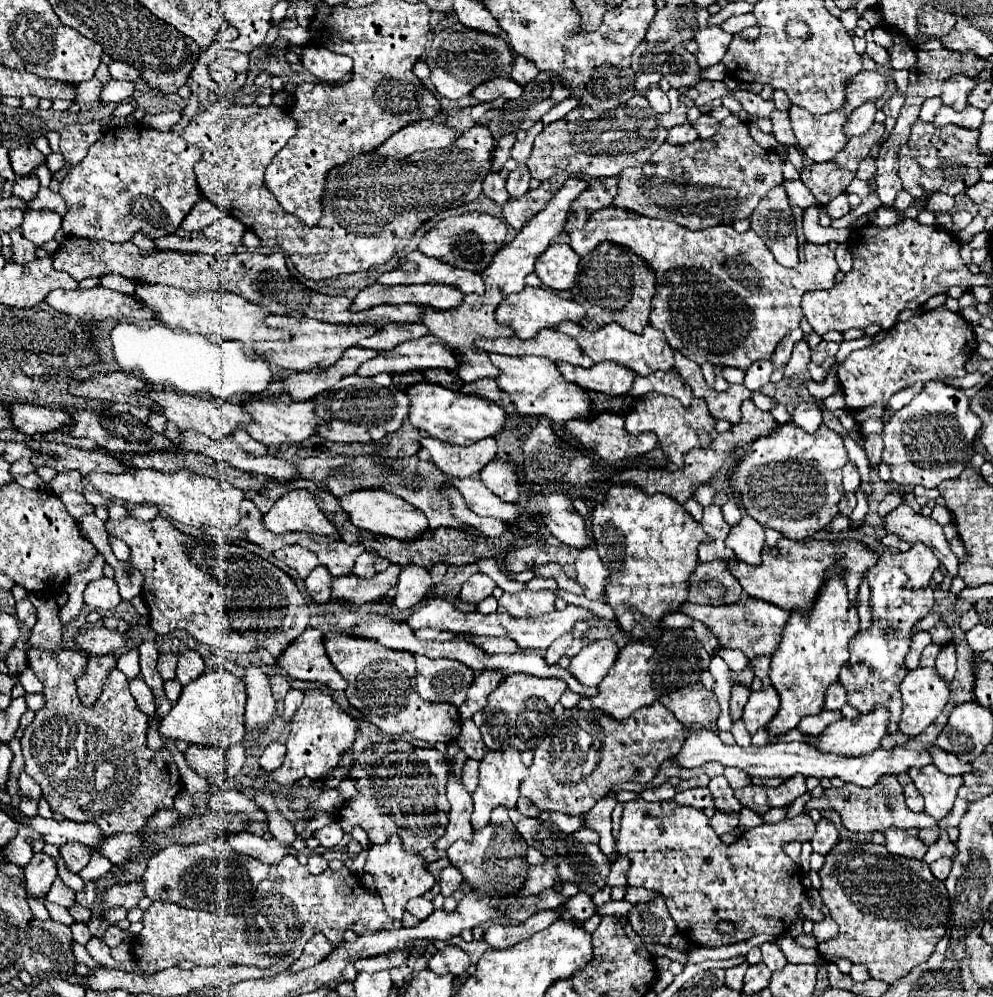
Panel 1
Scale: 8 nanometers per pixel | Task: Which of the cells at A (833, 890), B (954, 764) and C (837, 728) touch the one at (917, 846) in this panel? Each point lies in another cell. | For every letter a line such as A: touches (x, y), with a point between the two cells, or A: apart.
A: touches (900, 856)
B: apart
C: apart

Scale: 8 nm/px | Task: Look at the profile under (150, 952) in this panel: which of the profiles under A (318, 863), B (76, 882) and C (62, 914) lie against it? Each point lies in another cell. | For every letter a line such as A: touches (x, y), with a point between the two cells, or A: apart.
A: touches (315, 874)
B: apart
C: apart

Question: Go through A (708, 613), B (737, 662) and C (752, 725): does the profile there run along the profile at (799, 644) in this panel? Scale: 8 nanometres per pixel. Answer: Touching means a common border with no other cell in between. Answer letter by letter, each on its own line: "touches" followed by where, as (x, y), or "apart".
A: touches (782, 634)
B: apart
C: touches (779, 704)

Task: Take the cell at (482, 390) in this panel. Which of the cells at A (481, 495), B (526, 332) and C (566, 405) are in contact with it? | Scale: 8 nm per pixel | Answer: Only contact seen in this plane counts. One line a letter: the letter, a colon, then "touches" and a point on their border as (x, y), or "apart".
A: apart
B: apart
C: touches (500, 388)

